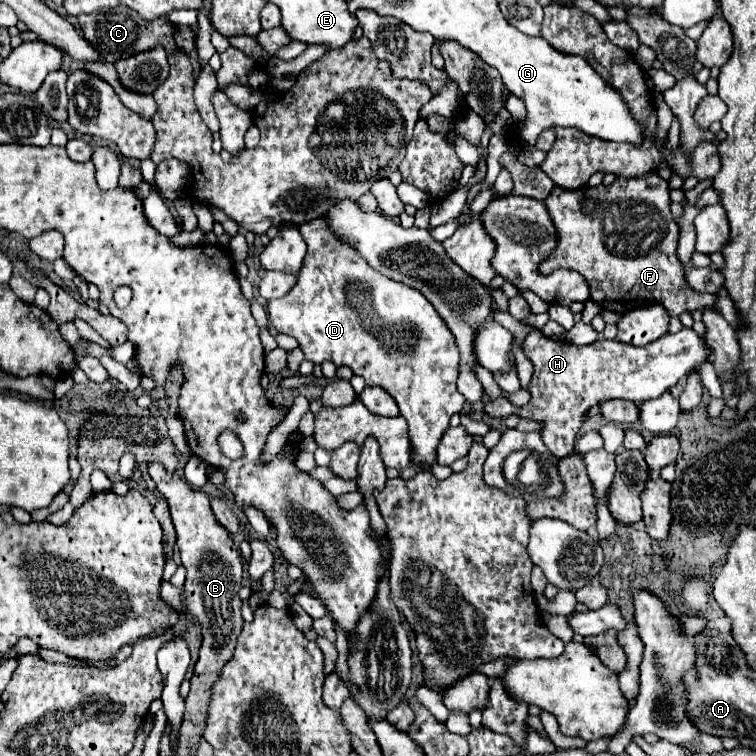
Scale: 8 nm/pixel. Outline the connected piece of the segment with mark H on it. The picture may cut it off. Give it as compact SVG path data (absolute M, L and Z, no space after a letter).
M682 328L678 334L660 336L646 346L632 346L618 340L596 340L586 346L574 346L564 340L546 338L540 330L534 330L524 338L522 350L534 366L532 382L526 388L532 394L530 404L514 408L508 398L502 396L486 404L482 412L492 418L518 414L520 418L540 422L544 446L556 458L564 458L574 452L576 434L580 432L580 426L592 406L614 398L632 400L636 404L658 398L710 356L710 348L704 338L692 328Z

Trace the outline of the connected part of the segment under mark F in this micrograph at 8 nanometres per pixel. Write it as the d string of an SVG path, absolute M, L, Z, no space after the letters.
M648 172L640 178L616 178L612 186L584 186L580 190L564 190L554 188L552 194L544 200L552 222L556 224L558 242L552 254L542 264L542 270L556 270L568 268L582 274L590 286L590 300L596 302L600 308L626 314L634 308L644 304L662 304L670 316L680 316L690 310L698 310L702 306L712 306L714 296L705 292L700 296L686 286L684 270L680 260L676 258L676 240L678 240L678 226L670 214L670 186L658 172Z

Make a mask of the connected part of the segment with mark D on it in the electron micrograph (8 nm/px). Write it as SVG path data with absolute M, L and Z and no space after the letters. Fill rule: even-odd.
M316 218L304 222L300 226L300 234L308 244L304 266L298 274L296 286L288 292L288 296L268 302L266 310L270 324L280 334L294 336L306 360L314 364L332 360L336 366L348 366L356 376L362 376L368 386L384 388L396 400L400 416L404 416L408 422L412 464L418 464L422 470L430 470L432 462L436 460L436 446L448 430L450 416L458 414L466 402L456 390L460 352L452 332L418 290L412 290L372 270L364 258L354 252L354 248L348 248L348 244L342 244L332 236L326 220Z

